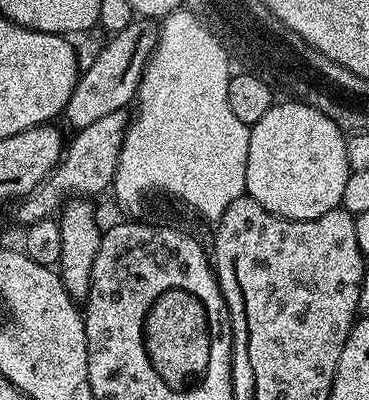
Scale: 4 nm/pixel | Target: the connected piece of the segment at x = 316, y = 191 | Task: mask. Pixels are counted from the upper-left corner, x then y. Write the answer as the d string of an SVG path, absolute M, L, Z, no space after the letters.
M301 101L275 102L250 127L246 194L279 219L311 219L335 210L350 176L346 135L324 113Z

